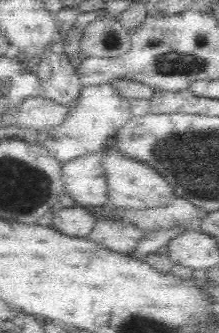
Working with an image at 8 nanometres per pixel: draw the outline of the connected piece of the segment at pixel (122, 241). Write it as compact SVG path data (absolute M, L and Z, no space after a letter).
M98 218L90 235L85 238L109 251L128 254L141 242L145 233L133 225Z

